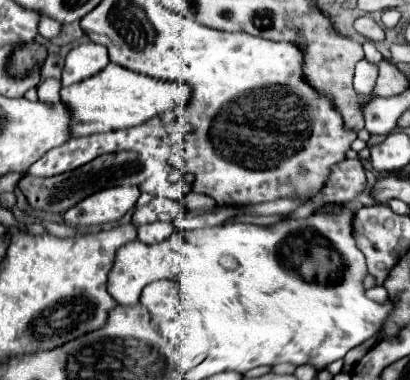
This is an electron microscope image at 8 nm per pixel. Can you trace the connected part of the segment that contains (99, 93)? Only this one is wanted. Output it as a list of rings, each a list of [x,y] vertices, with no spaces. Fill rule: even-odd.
[[[108,64],[102,72],[80,84],[60,90],[62,102],[68,104],[72,112],[72,136],[90,136],[144,124],[168,108],[184,108],[192,94],[192,88],[184,82],[156,80],[128,68],[120,68],[118,64]]]

